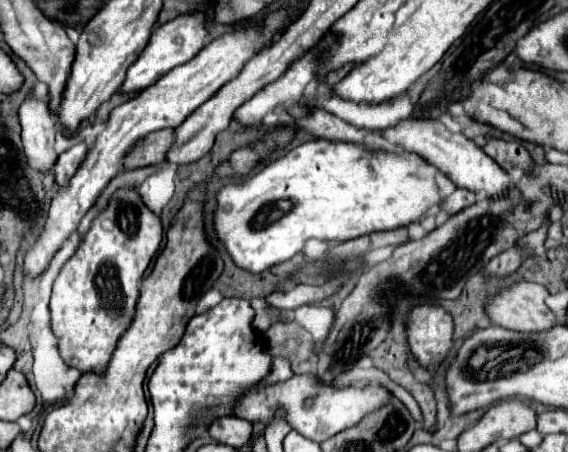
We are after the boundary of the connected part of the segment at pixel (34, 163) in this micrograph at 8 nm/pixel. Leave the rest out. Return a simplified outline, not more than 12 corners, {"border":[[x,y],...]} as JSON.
{"border":[[34,95],[20,105],[30,167],[52,171],[56,125],[48,103]]}

